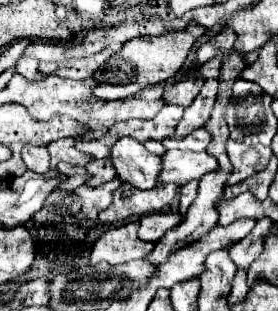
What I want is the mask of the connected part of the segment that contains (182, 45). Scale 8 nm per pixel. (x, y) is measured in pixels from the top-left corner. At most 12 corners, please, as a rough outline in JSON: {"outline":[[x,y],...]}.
{"outline":[[205,28],[143,36],[119,56],[133,64],[131,90],[173,78]]}

